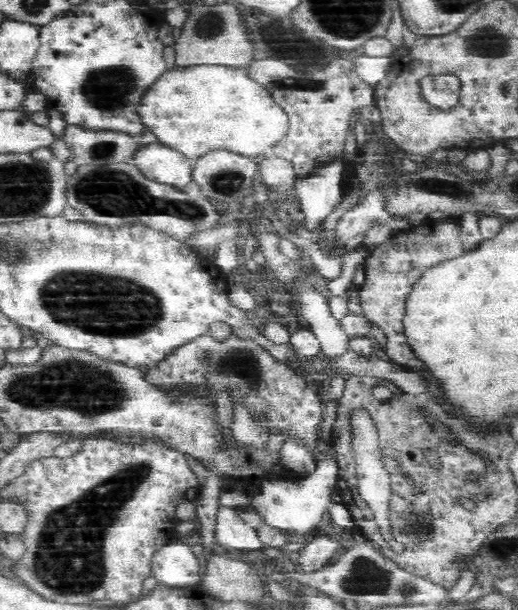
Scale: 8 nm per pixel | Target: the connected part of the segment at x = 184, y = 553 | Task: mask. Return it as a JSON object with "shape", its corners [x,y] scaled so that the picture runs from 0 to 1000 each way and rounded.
{"shape":[[[340,877],[295,911],[292,943],[311,961],[376,964],[388,952],[390,933],[390,915],[380,915],[357,885]]]}

